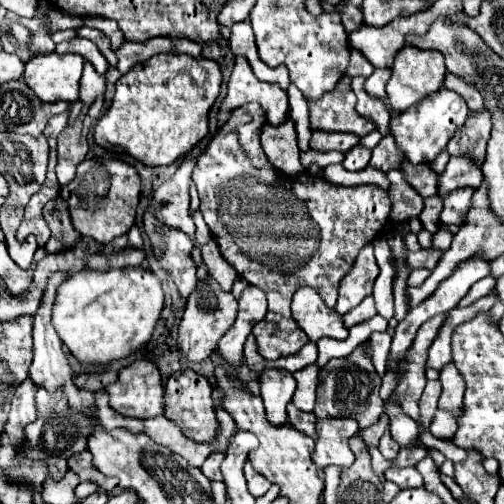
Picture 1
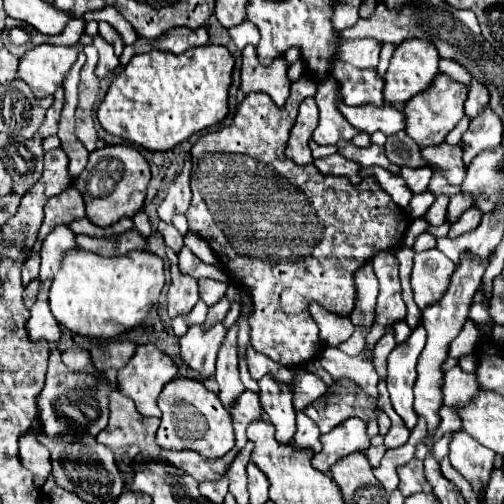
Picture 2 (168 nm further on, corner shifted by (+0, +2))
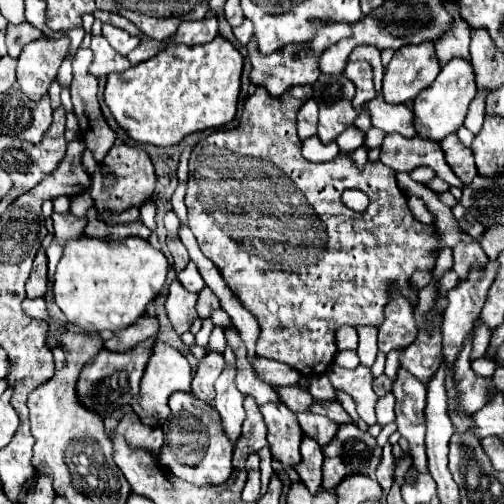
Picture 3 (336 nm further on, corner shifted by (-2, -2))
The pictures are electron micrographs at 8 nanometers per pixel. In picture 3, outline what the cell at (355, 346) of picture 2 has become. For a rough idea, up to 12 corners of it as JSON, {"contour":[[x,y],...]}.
{"contour":[[338,351],[334,363],[344,369],[356,369],[356,351]]}

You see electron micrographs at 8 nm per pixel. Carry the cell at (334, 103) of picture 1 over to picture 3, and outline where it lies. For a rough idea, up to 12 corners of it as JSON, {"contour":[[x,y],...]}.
{"contour":[[374,97],[362,107],[372,127],[414,137],[408,105]]}

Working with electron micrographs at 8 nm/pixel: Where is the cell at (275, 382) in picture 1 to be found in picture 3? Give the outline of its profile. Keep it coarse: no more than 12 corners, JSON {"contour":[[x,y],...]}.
{"contour":[[282,401],[260,405],[272,455],[300,461],[302,429]]}

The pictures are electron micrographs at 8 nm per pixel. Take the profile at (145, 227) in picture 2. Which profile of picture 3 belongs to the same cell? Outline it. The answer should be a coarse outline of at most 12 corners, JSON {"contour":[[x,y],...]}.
{"contour":[[152,201],[140,207],[140,221],[154,231],[156,207]]}

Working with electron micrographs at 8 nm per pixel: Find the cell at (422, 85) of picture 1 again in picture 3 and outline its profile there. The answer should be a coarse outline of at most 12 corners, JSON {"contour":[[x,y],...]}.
{"contour":[[434,43],[404,45],[384,71],[386,103],[410,103],[440,73]]}

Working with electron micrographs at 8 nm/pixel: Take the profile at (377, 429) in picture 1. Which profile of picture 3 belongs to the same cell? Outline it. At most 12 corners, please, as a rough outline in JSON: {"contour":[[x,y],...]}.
{"contour":[[390,443],[384,445],[376,481],[384,493],[394,477],[394,455]]}

